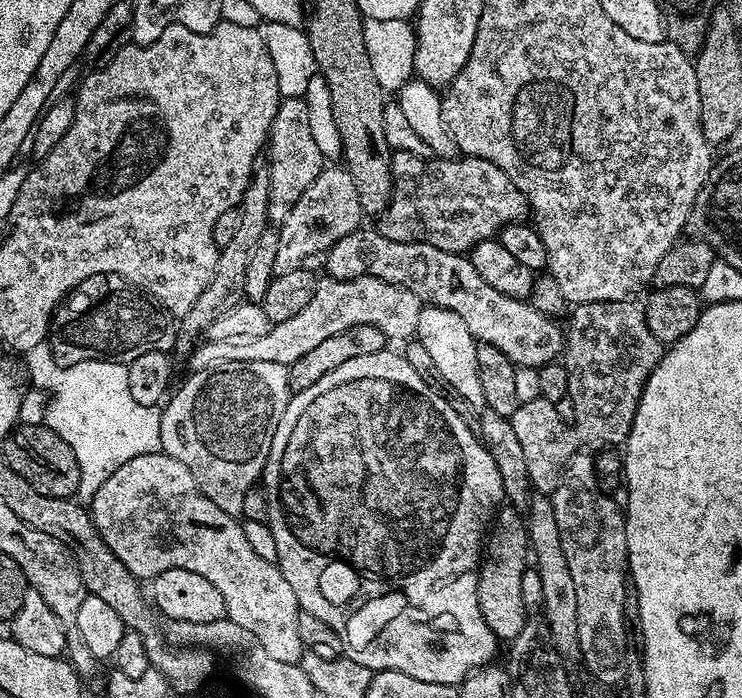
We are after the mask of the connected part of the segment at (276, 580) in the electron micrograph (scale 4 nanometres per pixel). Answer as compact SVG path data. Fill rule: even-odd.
M163 450L131 458L102 484L98 494L92 496L90 511L94 526L98 530L98 534L102 536L102 540L106 542L106 546L114 552L123 566L126 566L126 570L136 576L137 580L151 582L156 579L158 574L162 574L162 570L194 570L194 574L202 574L202 578L207 578L222 593L228 611L227 619L238 622L238 626L242 626L242 630L250 630L250 634L254 634L254 638L262 646L262 650L266 650L266 654L271 654L273 658L278 658L281 662L300 663L300 658L306 651L305 644L299 637L302 609L298 598L294 598L294 590L290 590L290 582L286 582L286 578L282 578L279 568L273 561L260 558L254 552L253 547L246 540L246 534L243 533L243 523L237 517L226 514L226 510L218 510L218 506L214 506L214 502L210 502L210 498L206 498L206 494L202 494L198 482L194 482L194 474L190 474L190 470L186 470L186 466L182 466L182 462L178 462L178 458L170 458Z

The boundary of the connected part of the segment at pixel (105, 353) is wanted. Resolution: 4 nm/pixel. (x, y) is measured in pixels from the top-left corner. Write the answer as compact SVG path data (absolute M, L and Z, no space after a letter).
M94 274L83 280L73 292L68 293L56 307L56 313L52 315L50 343L57 357L68 362L85 360L131 362L140 354L151 351L171 353L172 347L175 349L178 344L178 320L152 295L143 292L141 288L134 287L126 278L118 274Z

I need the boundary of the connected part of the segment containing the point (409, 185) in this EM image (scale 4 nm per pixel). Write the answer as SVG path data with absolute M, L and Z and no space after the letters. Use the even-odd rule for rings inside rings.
M393 152L392 194L388 197L387 208L385 208L378 217L378 231L394 242L418 242L419 244L438 246L438 250L468 254L471 253L472 248L478 242L499 237L501 228L505 228L506 225L521 223L521 221L529 215L529 212L528 199L522 194L522 190L518 190L518 186L514 186L512 179L509 178L502 169L499 169L498 166L494 165L494 163L488 162L484 158L461 155L459 158L429 158L427 160L423 160L414 154Z

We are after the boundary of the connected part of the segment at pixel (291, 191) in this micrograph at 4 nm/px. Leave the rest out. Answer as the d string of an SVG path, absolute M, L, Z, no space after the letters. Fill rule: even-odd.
M299 96L281 99L278 114L274 114L272 128L268 132L266 143L266 167L270 178L270 202L268 203L268 219L279 226L294 210L294 202L302 198L306 186L318 178L318 174L326 166L326 160L320 153L318 133L310 130L310 113L306 111L306 102Z

